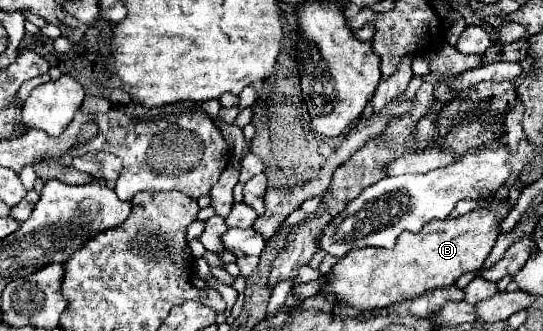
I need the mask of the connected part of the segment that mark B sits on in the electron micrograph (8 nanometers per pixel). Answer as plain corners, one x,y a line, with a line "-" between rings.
483,201
475,211
463,217
429,221
419,233
403,231
393,249
365,247
349,251
349,255
339,259
333,271
325,275
321,293
359,311
373,311
405,299
415,299
435,287
449,287
463,273
479,271
483,267
497,235
501,233
499,223
505,219
509,209
511,205
507,201

